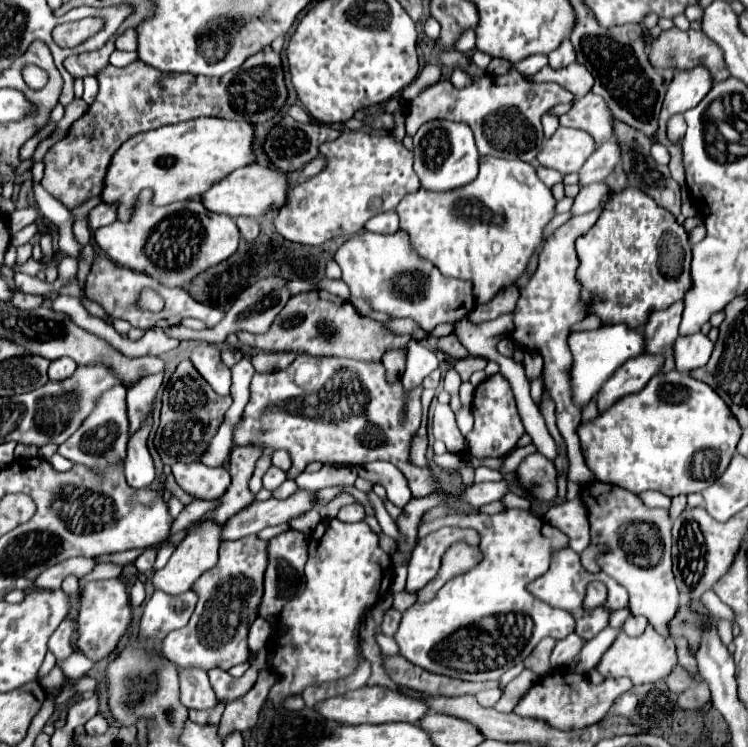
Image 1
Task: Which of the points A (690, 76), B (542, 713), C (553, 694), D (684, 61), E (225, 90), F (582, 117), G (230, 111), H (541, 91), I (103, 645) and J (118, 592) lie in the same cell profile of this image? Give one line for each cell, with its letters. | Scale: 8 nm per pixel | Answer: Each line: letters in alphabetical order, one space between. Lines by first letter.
A
B C
D
E G
F
H
I J

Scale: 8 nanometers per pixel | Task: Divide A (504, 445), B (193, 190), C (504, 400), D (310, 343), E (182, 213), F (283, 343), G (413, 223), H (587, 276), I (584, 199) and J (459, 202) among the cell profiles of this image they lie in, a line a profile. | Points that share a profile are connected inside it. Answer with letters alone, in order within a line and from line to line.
A C
B
D F
E
G J
H
I

